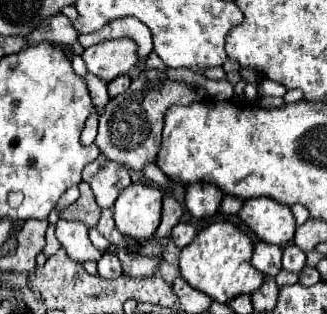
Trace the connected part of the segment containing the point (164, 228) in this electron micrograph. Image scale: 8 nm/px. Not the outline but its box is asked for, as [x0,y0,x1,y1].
[154,194,182,240]

